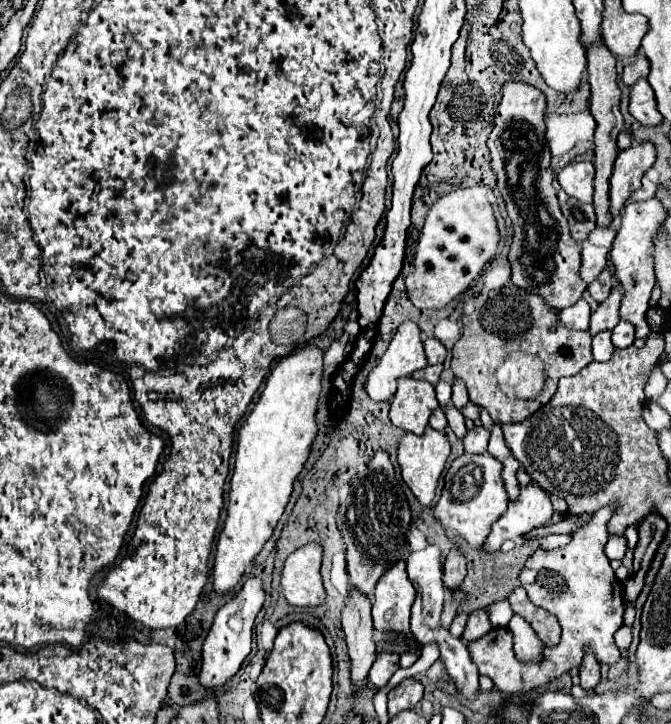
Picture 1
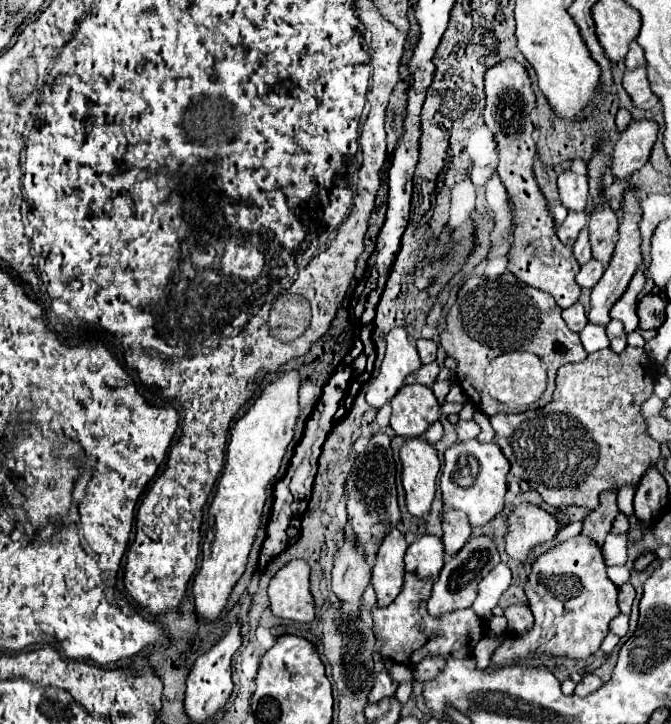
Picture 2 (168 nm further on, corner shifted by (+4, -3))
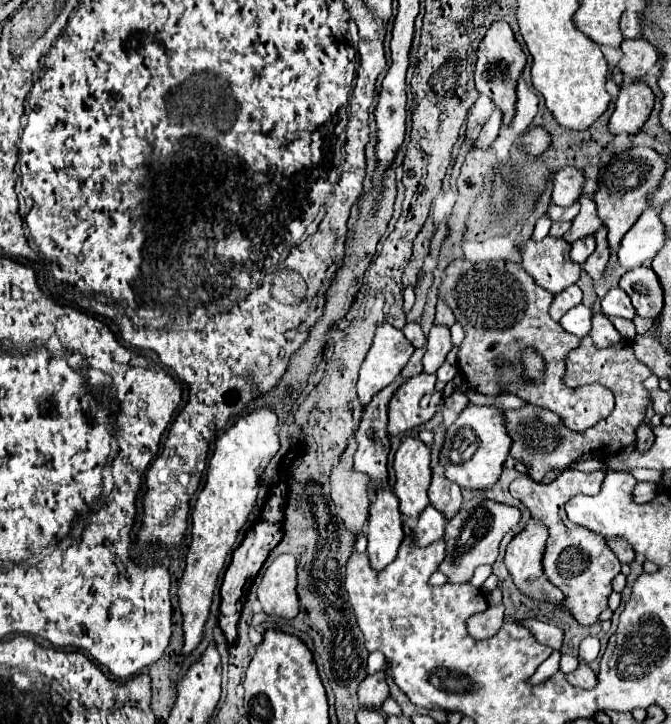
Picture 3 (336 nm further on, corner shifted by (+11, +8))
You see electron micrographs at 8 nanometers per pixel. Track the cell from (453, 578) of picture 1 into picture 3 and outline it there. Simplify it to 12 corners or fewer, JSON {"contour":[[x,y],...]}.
{"contour":[[433,473],[429,501],[445,519],[463,507],[463,495],[445,475]]}

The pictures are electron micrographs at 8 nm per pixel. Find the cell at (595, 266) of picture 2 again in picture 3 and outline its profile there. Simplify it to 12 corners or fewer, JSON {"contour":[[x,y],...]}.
{"contour":[[583,237],[573,245],[571,259],[583,265],[593,251],[595,239]]}

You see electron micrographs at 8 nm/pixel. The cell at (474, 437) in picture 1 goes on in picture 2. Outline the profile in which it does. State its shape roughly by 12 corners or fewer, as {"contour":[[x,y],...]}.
{"contour":[[458,420],[458,440],[470,440],[480,434],[474,420]]}

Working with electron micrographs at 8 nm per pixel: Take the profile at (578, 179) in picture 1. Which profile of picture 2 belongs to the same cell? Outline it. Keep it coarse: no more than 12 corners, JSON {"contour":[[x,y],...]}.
{"contour":[[560,172],[564,208],[580,212],[588,202],[588,176]]}

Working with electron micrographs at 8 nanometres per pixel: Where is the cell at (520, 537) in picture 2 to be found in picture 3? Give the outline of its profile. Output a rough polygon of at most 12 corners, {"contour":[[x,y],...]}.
{"contour":[[531,517],[507,545],[515,585],[535,601],[559,605],[541,557],[547,527]]}

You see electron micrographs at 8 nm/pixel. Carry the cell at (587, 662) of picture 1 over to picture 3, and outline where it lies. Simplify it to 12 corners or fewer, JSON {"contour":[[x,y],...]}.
{"contour":[[587,663],[567,675],[579,689],[593,689],[597,675]]}

